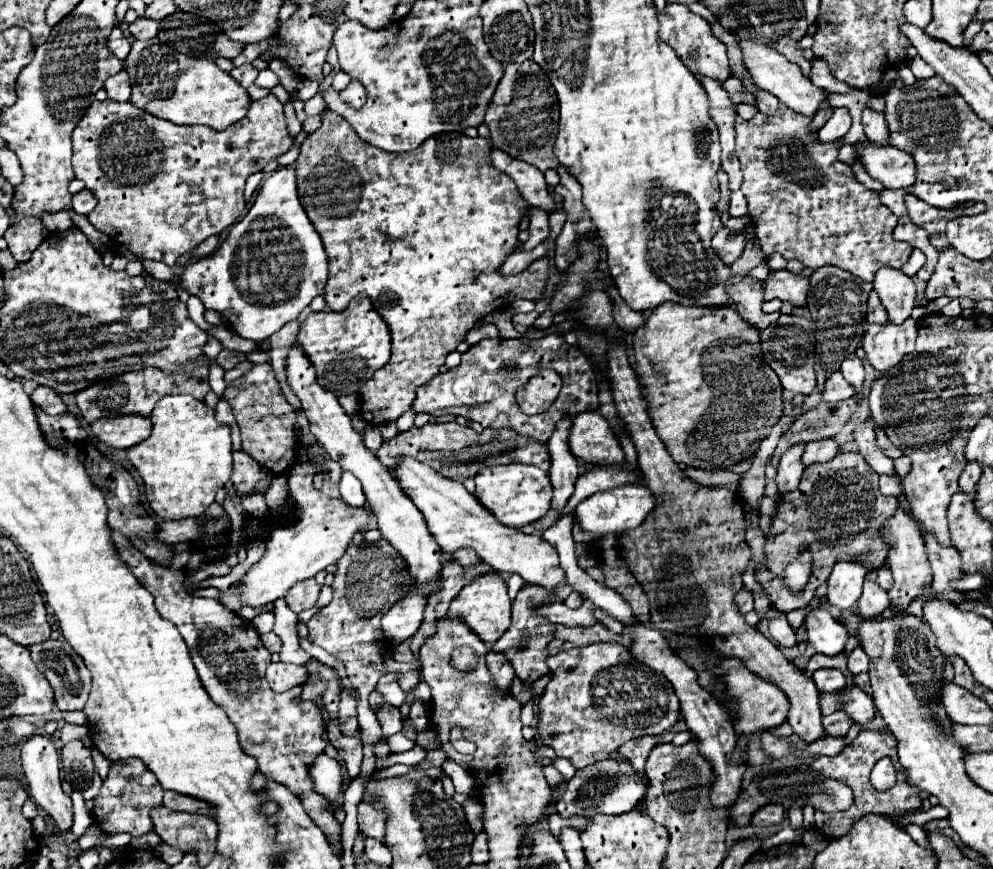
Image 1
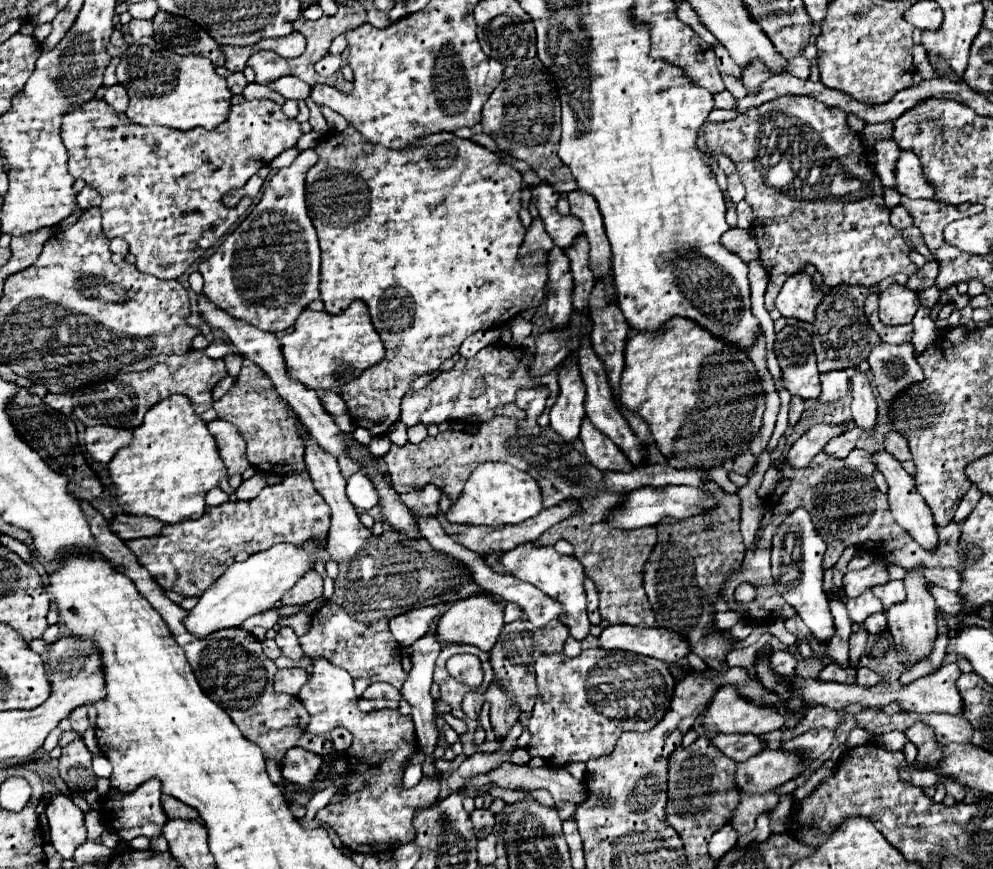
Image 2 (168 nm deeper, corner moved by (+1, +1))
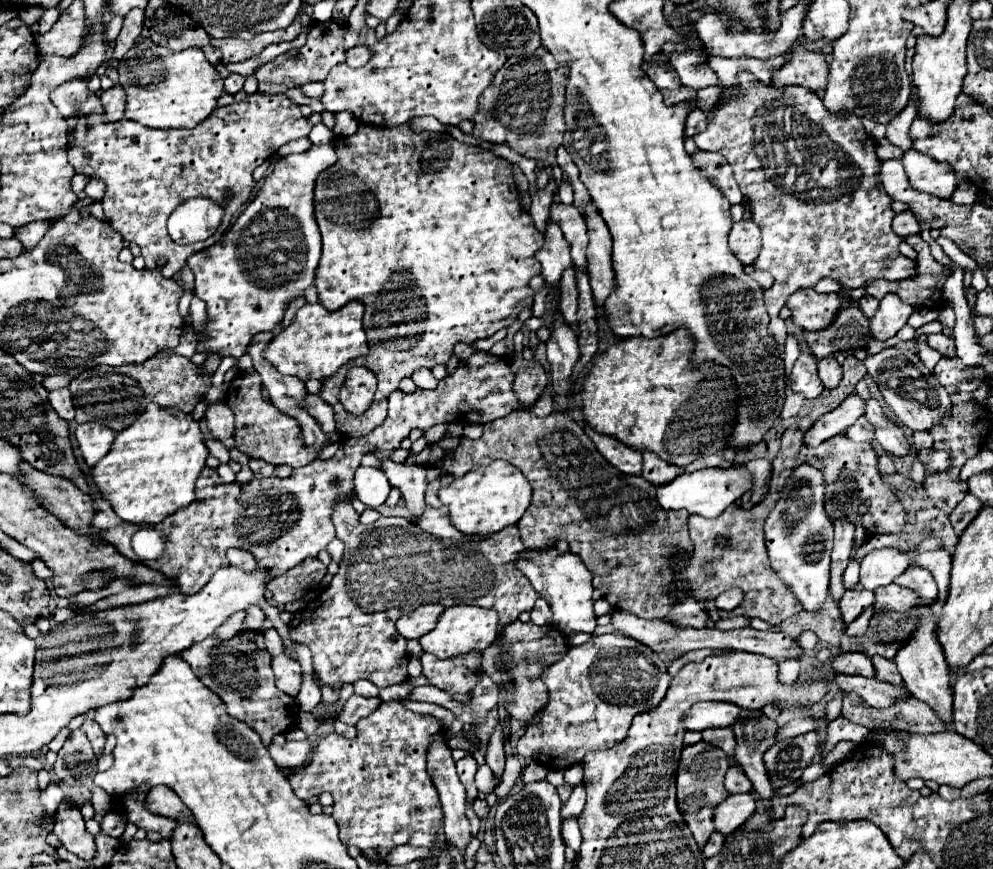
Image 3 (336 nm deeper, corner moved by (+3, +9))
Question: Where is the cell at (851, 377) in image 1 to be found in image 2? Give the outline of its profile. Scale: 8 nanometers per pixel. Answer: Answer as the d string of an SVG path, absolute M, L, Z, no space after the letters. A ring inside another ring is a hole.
M851 368L851 390L853 390L853 402L851 402L851 414L859 428L871 430L875 426L877 418L877 402L871 390L871 382L865 372Z

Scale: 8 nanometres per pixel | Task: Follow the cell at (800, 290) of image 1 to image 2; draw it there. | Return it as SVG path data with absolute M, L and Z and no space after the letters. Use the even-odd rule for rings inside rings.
M795 274L789 276L789 280L783 284L781 292L775 298L777 310L785 318L799 318L805 322L815 320L815 308L821 302L823 292L813 288L813 280L807 274Z

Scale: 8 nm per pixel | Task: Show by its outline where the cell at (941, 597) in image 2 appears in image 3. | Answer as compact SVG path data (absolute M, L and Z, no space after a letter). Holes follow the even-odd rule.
M909 566L897 580L895 584L903 586L903 588L911 588L915 590L921 598L937 598L937 584L933 580L933 576L919 566Z

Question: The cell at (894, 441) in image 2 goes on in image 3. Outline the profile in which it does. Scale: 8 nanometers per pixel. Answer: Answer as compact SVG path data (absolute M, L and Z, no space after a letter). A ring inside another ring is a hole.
M915 432L913 434L913 448L915 450L923 450L923 448L931 448L933 446L933 438L929 436L929 432Z

